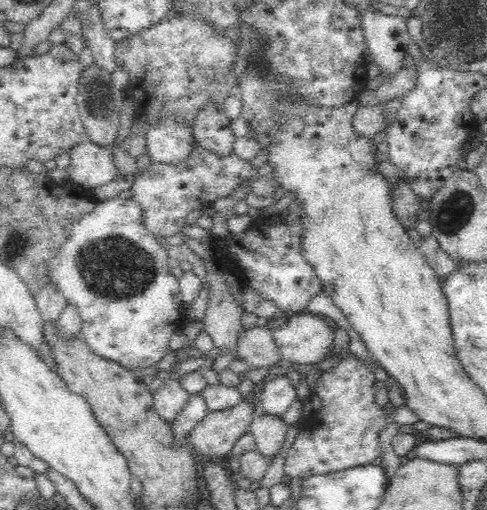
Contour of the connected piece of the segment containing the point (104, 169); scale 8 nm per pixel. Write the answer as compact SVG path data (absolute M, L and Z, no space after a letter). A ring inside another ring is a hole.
M86 141L74 145L68 154L71 159L68 174L80 189L92 191L119 177L112 146L98 146L92 141Z

